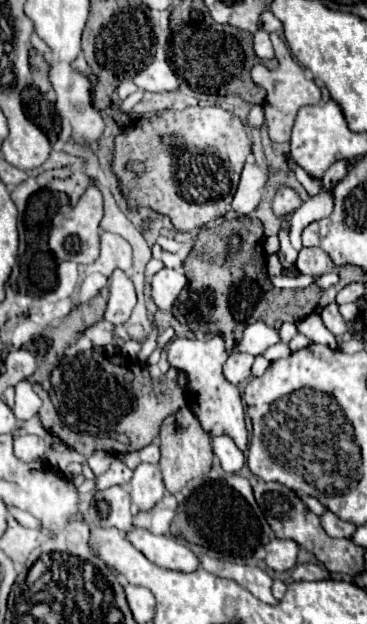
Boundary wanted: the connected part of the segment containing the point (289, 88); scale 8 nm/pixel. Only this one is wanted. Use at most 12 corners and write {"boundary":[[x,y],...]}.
{"boundary":[[272,32],[276,70],[254,70],[266,88],[266,124],[292,130],[296,112],[320,102],[288,46]]}

